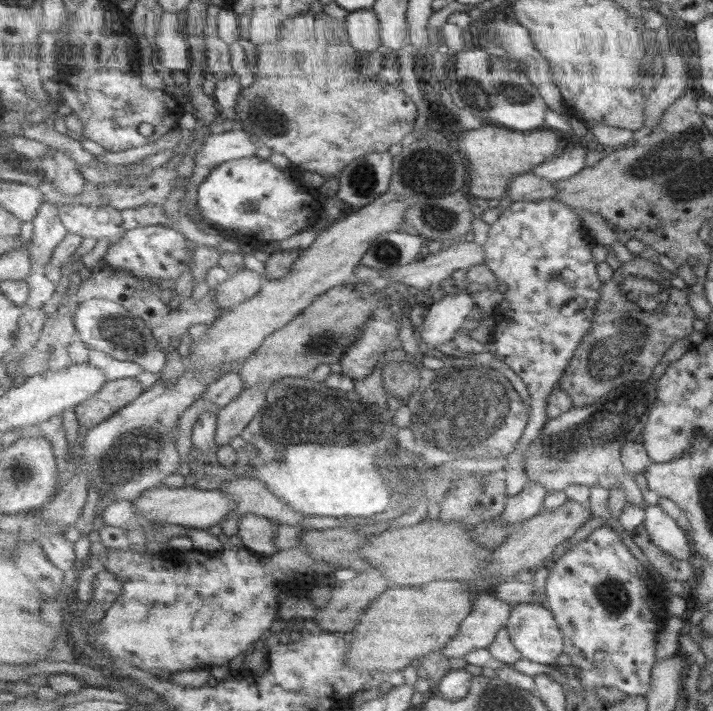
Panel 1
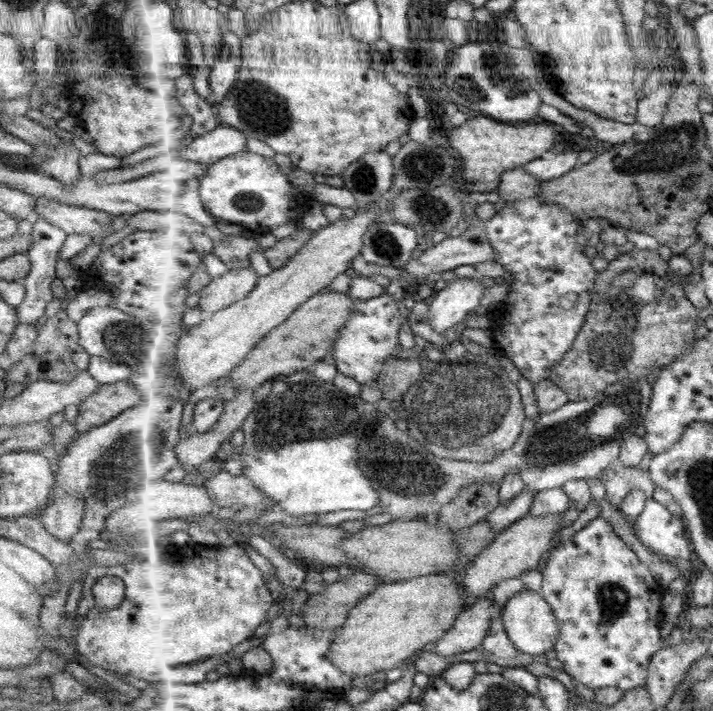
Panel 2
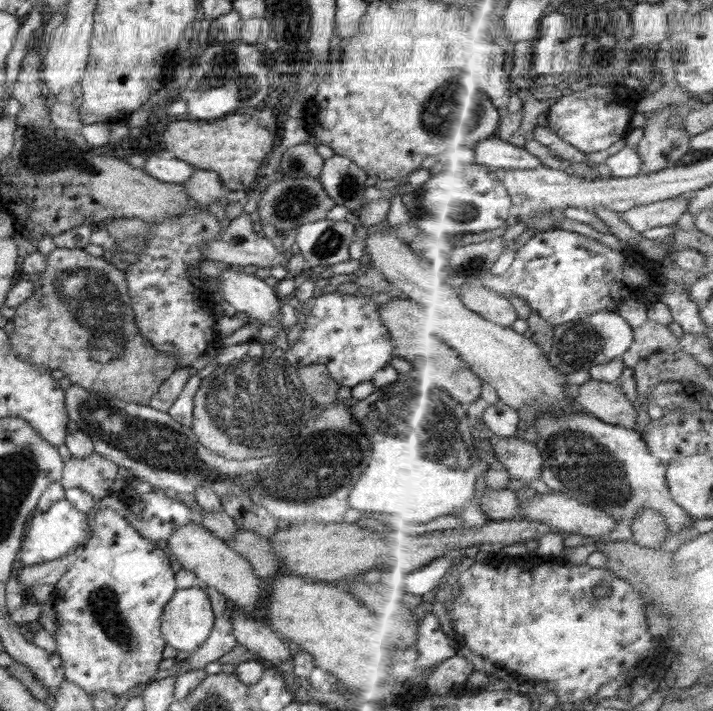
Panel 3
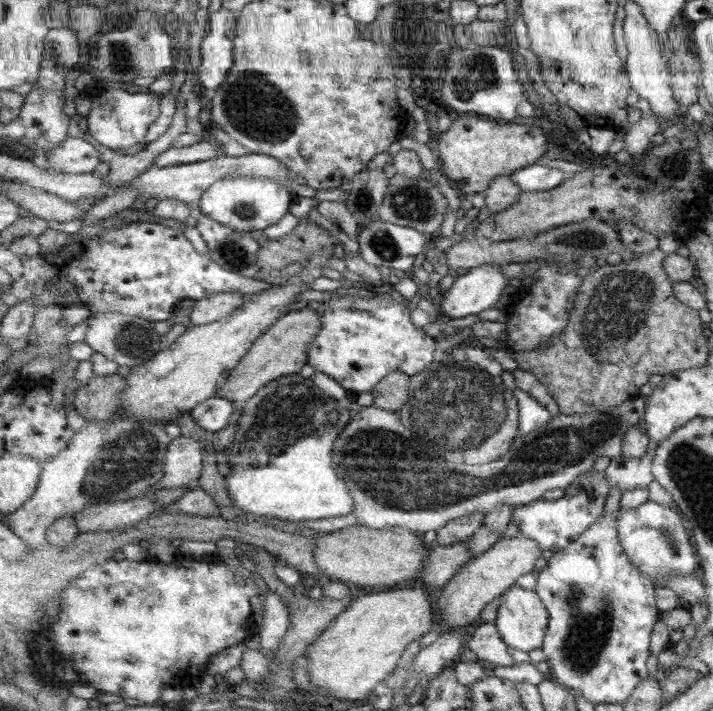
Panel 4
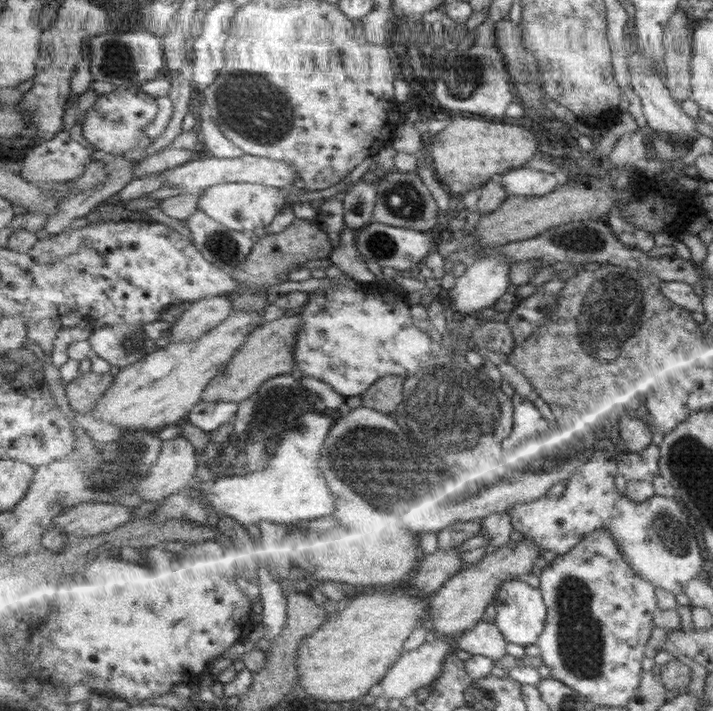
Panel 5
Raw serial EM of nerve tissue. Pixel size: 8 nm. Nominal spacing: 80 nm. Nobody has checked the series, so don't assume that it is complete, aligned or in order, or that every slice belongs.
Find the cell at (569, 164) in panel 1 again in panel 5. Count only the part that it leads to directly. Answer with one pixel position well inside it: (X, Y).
(529, 182)

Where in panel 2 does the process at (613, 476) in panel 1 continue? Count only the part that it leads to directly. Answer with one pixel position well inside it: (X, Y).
(583, 439)

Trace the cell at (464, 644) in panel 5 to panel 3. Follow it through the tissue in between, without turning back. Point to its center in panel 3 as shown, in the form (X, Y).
(220, 640)

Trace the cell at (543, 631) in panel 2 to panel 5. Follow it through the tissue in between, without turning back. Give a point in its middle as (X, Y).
(522, 613)

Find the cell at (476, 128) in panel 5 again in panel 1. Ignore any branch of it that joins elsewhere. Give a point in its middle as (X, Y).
(495, 155)

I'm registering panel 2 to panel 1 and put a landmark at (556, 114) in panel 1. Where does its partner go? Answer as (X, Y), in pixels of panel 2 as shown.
(556, 109)

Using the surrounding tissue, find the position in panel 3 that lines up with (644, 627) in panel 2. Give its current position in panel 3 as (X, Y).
(69, 627)

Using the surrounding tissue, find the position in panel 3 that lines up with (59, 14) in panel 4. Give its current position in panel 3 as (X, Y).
(652, 19)

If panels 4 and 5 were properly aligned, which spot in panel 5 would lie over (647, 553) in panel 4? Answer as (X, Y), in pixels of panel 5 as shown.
(651, 552)

